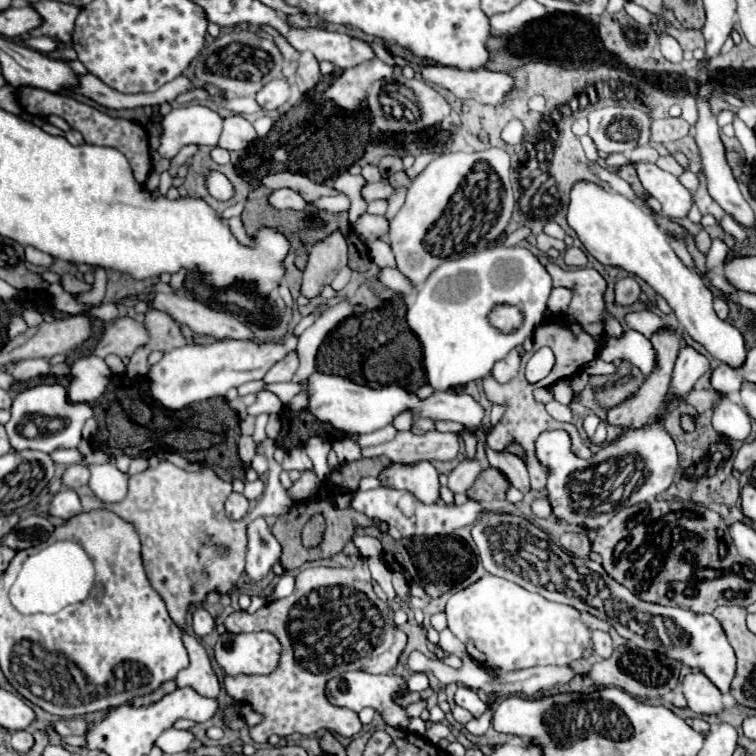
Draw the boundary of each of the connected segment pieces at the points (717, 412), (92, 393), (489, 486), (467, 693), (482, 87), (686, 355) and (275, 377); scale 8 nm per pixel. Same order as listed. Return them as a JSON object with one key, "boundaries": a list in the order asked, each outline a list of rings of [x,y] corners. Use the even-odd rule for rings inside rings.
{"boundaries":[[[[721,394],[719,402],[713,406],[711,424],[717,434],[721,434],[729,440],[745,442],[751,434],[751,420],[749,420],[747,412],[741,408],[741,404],[733,402],[725,394]]],[[[89,356],[79,358],[71,366],[71,386],[67,388],[71,402],[95,402],[109,384],[111,370],[107,368],[105,360]]],[[[487,468],[479,474],[477,482],[469,488],[469,498],[477,502],[495,502],[505,500],[505,494],[509,490],[509,480],[505,474],[501,474],[495,468]]],[[[459,686],[459,688],[457,688],[455,702],[457,702],[461,708],[469,710],[475,718],[479,718],[479,716],[485,712],[485,708],[487,708],[487,706],[485,706],[485,702],[481,702],[481,700],[479,700],[479,696],[477,696],[477,692],[475,692],[475,690],[465,688],[465,686]]],[[[423,66],[421,74],[427,82],[445,86],[457,98],[475,98],[483,104],[501,104],[501,96],[513,88],[513,80],[505,72],[485,68],[465,72],[445,66]]],[[[683,346],[677,362],[675,362],[675,370],[673,370],[673,396],[683,396],[685,392],[689,392],[693,388],[693,384],[709,370],[709,360],[699,354],[695,348],[691,346]]],[[[289,352],[287,358],[283,358],[279,364],[275,364],[267,376],[265,376],[265,382],[267,384],[273,384],[273,382],[291,382],[295,370],[299,368],[299,356],[297,352]]]]}

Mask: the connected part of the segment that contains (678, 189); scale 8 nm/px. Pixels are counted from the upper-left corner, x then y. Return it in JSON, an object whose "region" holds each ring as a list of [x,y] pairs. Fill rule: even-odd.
{"region":[[[635,164],[637,176],[649,196],[657,198],[663,214],[669,218],[685,218],[693,206],[693,194],[669,172],[657,164]]]}

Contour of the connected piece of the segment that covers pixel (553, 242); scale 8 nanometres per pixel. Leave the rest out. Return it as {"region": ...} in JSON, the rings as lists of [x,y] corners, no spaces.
{"region":[[[539,234],[539,236],[537,236],[537,248],[539,248],[541,252],[547,252],[549,248],[557,248],[557,250],[563,252],[563,240],[551,238],[551,236],[547,236],[547,234]]]}

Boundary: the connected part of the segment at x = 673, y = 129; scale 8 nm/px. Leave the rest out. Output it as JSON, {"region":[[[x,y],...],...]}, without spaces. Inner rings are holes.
{"region":[[[663,118],[651,122],[651,140],[659,144],[681,140],[689,134],[689,122],[683,118]]]}

